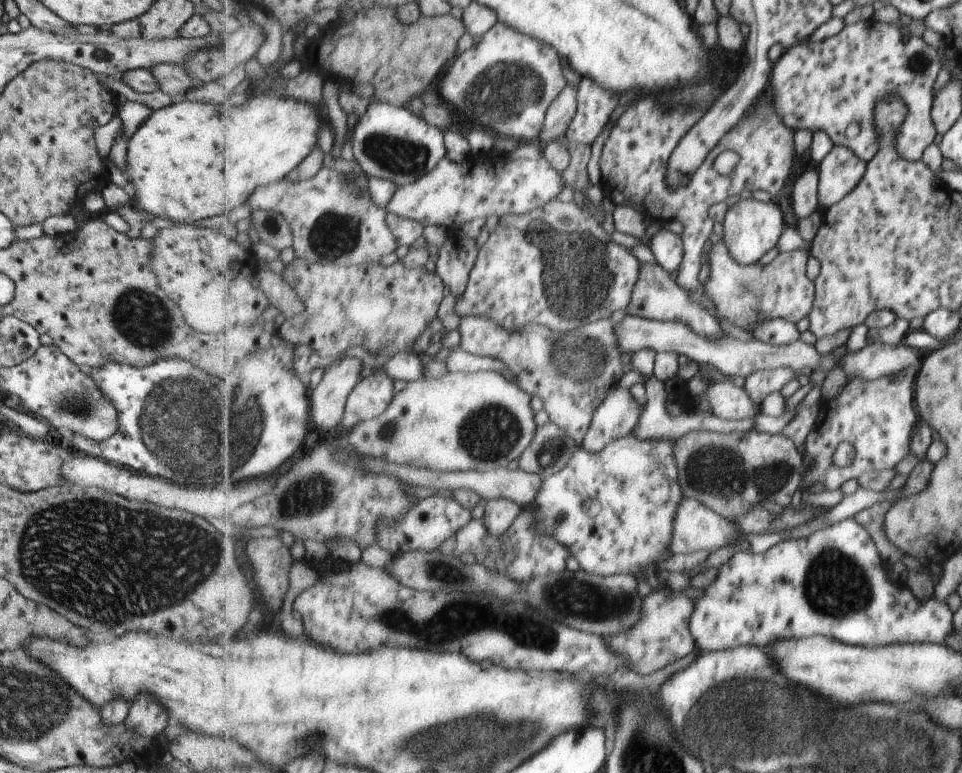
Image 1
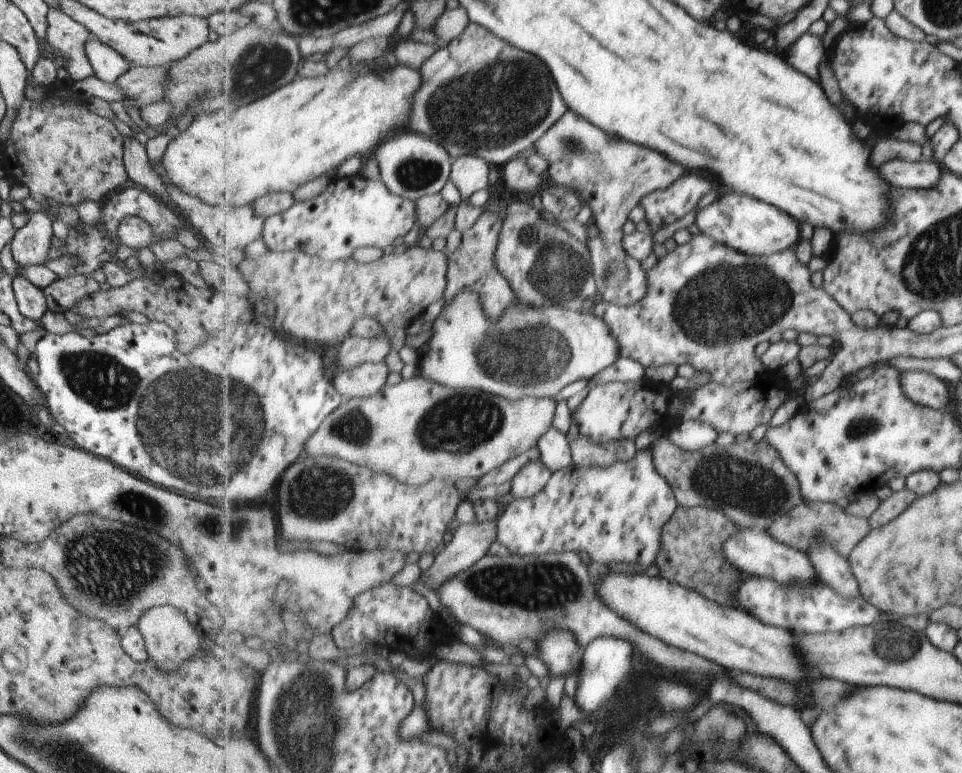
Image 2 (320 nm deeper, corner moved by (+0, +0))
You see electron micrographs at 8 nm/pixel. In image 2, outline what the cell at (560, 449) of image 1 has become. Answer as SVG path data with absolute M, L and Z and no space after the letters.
M534 461L514 477L511 492L516 499L534 498L545 490L552 478L552 469L544 461Z

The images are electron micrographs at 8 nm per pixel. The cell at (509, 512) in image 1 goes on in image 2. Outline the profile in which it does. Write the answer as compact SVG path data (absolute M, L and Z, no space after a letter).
M498 519L492 522L476 522L456 526L446 546L436 555L434 564L423 573L423 580L430 588L434 588L434 590L440 592L446 583L449 583L452 579L456 579L462 572L472 568L477 562L480 562L490 552L490 546L496 540L499 540L499 524L497 522Z

